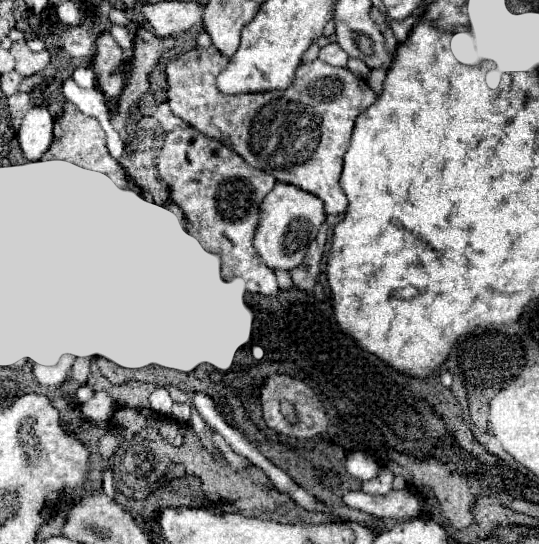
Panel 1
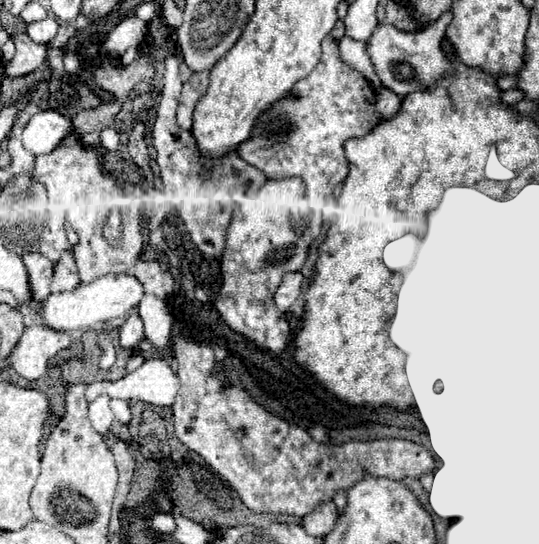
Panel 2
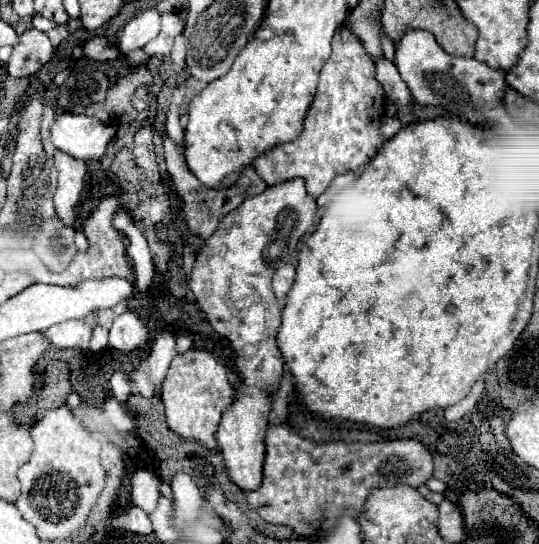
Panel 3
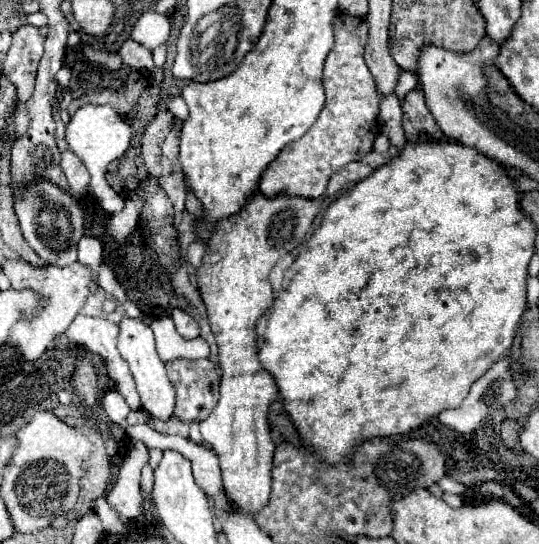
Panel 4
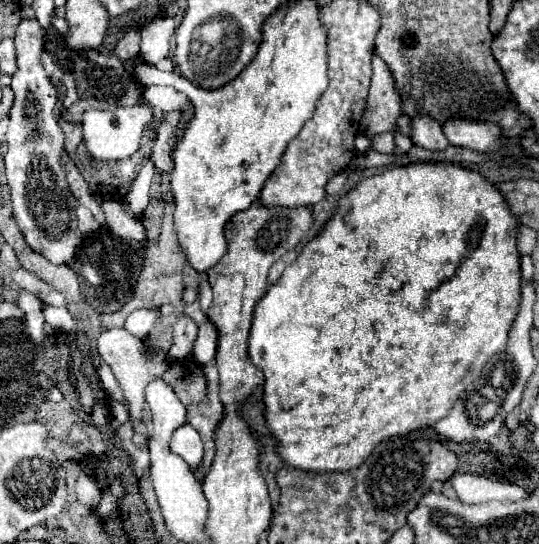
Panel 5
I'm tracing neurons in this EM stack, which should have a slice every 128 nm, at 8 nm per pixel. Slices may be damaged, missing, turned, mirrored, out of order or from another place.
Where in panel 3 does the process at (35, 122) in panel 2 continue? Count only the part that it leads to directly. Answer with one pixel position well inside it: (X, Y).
(83, 137)

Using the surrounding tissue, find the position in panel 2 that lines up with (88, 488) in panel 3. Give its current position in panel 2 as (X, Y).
(95, 488)

